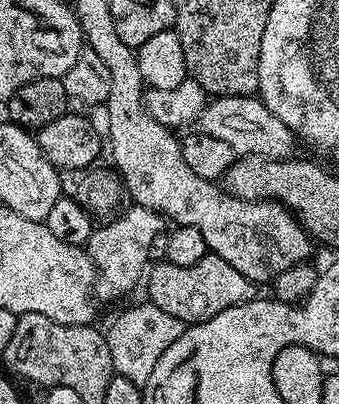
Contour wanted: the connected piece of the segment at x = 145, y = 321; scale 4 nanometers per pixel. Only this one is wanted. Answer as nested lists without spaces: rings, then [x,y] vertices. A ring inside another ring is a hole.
[[[143,304],[130,306],[105,331],[108,352],[112,352],[112,364],[117,377],[132,380],[140,388],[146,385],[148,376],[152,376],[152,368],[156,368],[156,360],[168,352],[168,347],[186,331],[187,323],[176,320],[168,312],[160,308]]]

